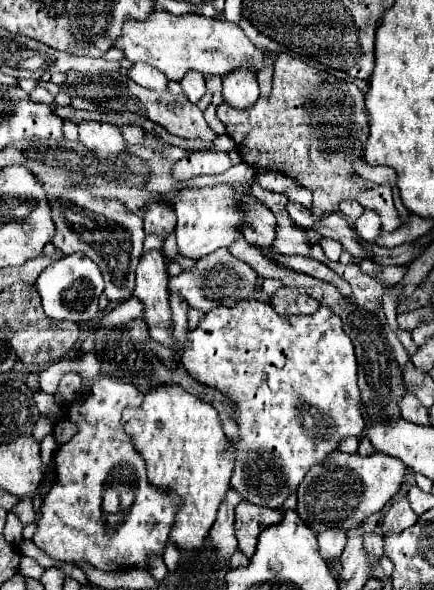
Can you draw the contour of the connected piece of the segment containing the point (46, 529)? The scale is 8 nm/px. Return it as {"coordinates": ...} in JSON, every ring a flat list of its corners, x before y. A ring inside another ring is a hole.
{"coordinates":[[99,376,91,386,91,394,65,406,67,418,75,422,79,430,53,456,57,480,45,496,41,518,33,534,33,542,47,556,71,564,87,562,97,570,111,572,119,568,149,570,149,558,163,554,179,500,175,494,159,492,147,482,143,460,121,428,123,410,139,408,141,402,143,394,133,388,133,384],[105,488,115,488,119,496,123,496,123,502,129,502,127,510,121,512,123,522,115,530,107,526,101,508]]}

